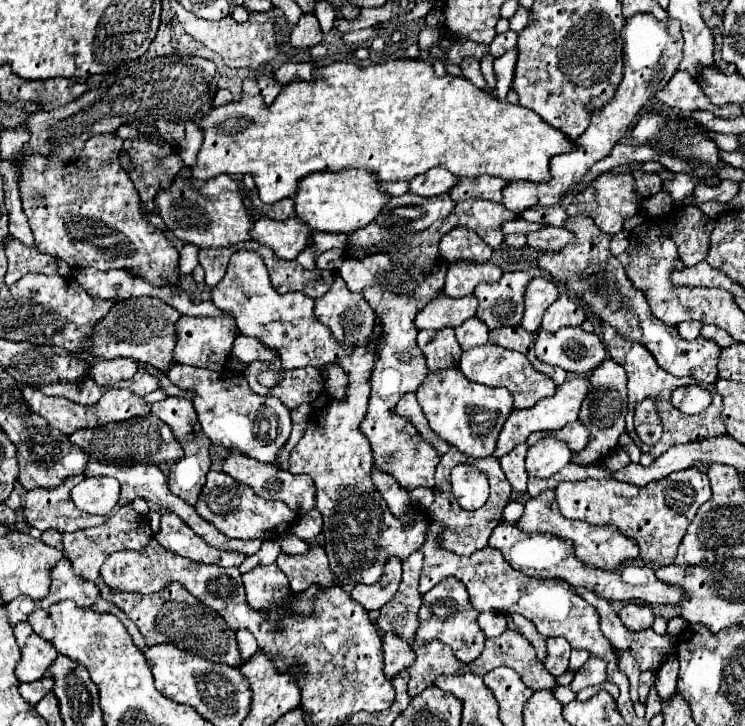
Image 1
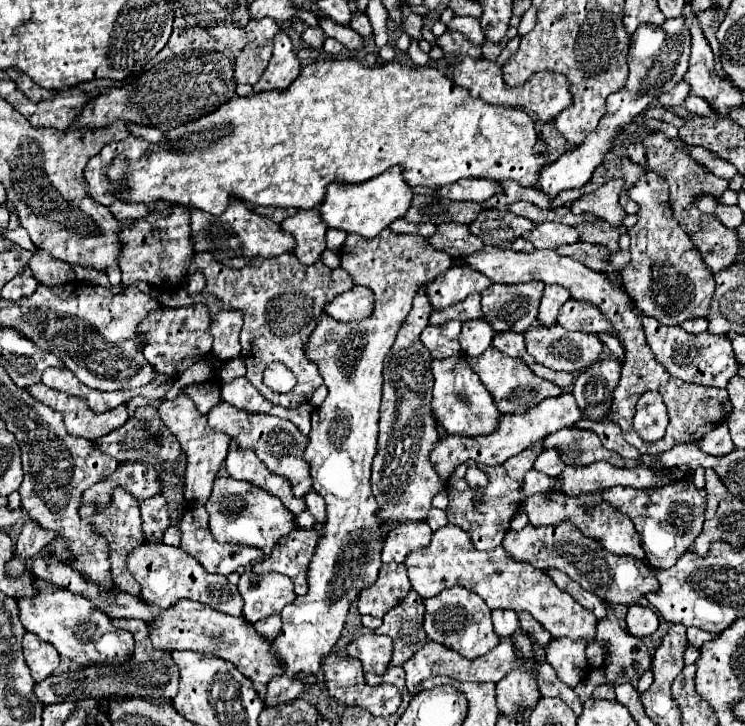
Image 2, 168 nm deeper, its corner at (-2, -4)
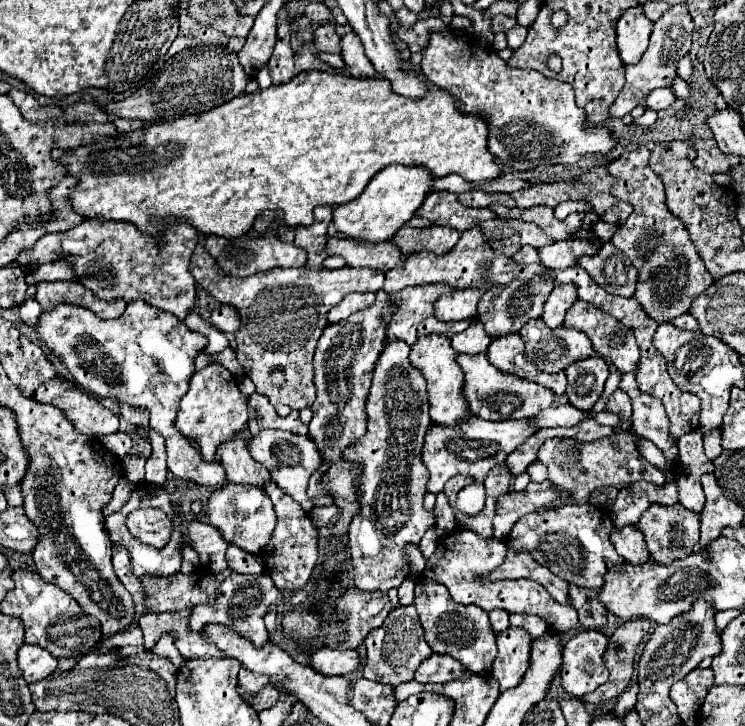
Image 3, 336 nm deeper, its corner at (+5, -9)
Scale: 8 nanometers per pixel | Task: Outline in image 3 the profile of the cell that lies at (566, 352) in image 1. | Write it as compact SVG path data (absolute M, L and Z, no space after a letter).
M535 318L535 320L529 320L521 330L519 330L519 336L523 338L525 342L525 354L527 358L541 370L541 372L547 372L547 374L555 374L555 372L563 372L567 366L571 366L573 362L577 360L583 360L583 358L589 358L593 354L593 346L591 346L591 340L579 332L579 330L571 330L571 328L565 328L565 326L559 326L555 330L547 328L543 324L541 318Z

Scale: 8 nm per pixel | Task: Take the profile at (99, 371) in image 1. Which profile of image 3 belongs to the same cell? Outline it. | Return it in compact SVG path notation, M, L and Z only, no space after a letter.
M143 300L129 302L125 314L115 320L101 320L83 306L57 304L55 308L41 312L35 332L39 342L61 360L73 380L87 392L97 398L107 398L117 404L127 402L151 412L151 428L165 438L169 472L177 478L213 488L227 484L223 466L219 462L203 462L197 444L185 440L185 436L175 430L179 400L195 374L195 356L207 344L201 334L191 332L171 312L159 312L159 308L143 304Z

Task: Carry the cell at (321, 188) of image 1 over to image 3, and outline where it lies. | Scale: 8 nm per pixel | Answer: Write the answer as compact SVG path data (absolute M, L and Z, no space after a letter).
M387 166L373 176L373 180L367 184L359 198L333 208L333 224L339 232L343 232L349 238L363 240L369 244L381 244L383 240L393 238L395 232L423 204L423 200L431 192L431 180L433 176L423 166Z

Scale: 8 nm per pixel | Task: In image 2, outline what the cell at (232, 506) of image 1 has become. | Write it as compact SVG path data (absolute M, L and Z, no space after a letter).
M220 477L214 481L206 511L210 515L210 531L214 539L220 543L250 545L262 549L266 555L282 535L288 535L288 531L294 529L294 515L282 505L278 497L268 495L264 489L248 481L236 481L232 477Z

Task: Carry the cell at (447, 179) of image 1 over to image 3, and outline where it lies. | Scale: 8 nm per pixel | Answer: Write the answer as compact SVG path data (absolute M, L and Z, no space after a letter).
M469 190L459 194L459 202L465 206L475 206L475 208L489 208L491 204L503 204L507 208L515 206L515 200L509 194L501 192L483 192L483 190Z

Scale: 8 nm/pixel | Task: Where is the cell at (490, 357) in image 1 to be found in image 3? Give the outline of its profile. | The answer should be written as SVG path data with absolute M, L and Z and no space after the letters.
M459 354L457 362L465 372L465 396L469 400L471 412L475 416L483 418L483 420L521 420L521 418L531 418L537 412L541 412L541 410L545 410L545 408L549 408L553 404L555 394L551 394L551 390L547 390L547 388L543 388L543 386L539 386L535 382L523 380L519 376L513 376L513 374L497 370L489 362L487 354L483 354L483 356L463 356L463 354Z

